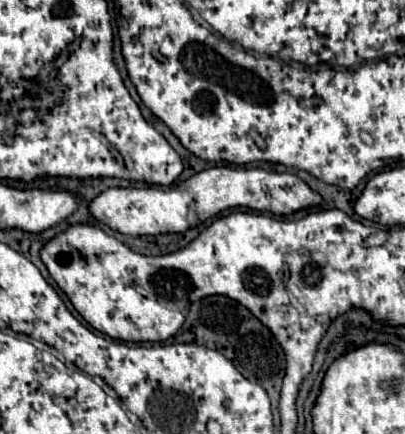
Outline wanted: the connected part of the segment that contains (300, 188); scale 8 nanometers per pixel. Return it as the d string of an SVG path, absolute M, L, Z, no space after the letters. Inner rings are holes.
M212 167L196 173L194 177L174 187L116 187L102 191L92 203L90 213L106 223L112 231L120 231L132 237L180 233L200 221L206 221L232 207L250 207L256 211L268 211L274 215L292 215L296 211L316 207L322 203L318 191L310 189L300 177L292 173L276 173L266 169L246 167Z

